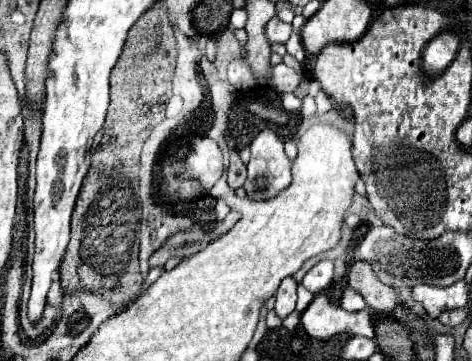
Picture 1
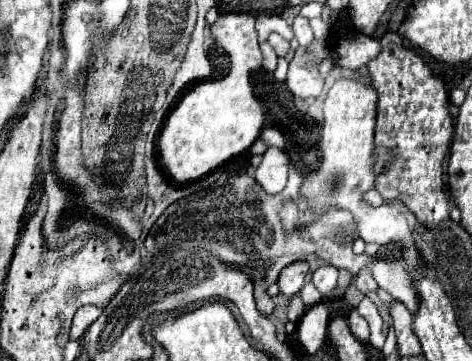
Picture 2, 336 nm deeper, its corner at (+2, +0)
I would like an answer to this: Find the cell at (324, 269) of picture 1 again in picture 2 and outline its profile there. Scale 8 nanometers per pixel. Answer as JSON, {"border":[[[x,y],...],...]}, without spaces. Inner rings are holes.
{"border":[[[321,266],[313,272],[313,278],[311,282],[315,284],[315,288],[323,294],[323,296],[329,296],[335,288],[335,282],[337,282],[337,276],[339,276],[339,270],[335,266]]]}

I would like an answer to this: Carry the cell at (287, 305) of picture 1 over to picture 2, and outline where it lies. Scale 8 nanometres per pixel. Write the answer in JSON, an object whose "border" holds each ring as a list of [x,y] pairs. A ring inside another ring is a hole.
{"border":[[[293,262],[287,268],[283,268],[279,274],[279,280],[277,280],[281,294],[287,298],[293,298],[295,294],[299,294],[305,284],[307,270],[309,270],[307,262]]]}

